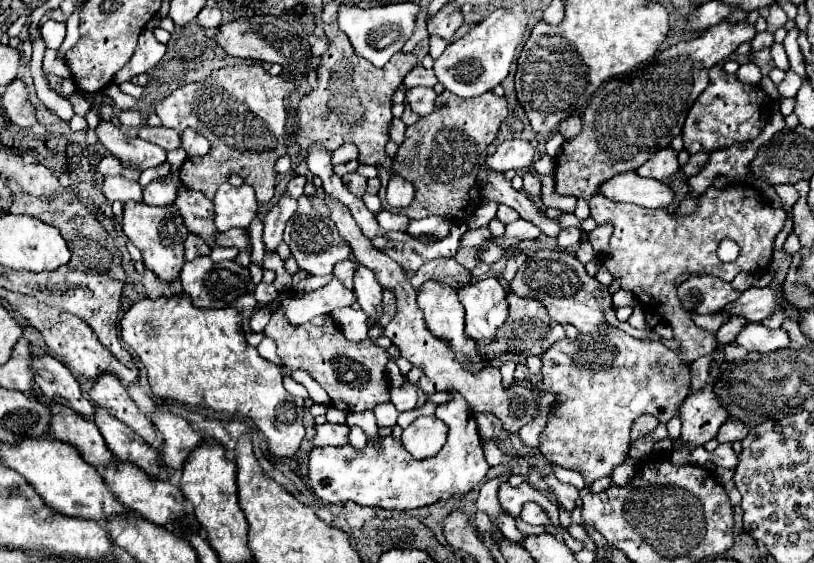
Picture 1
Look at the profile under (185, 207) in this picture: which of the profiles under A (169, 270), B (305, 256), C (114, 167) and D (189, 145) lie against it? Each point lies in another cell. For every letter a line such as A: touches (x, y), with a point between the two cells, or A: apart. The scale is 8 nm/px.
A: touches (182, 217)
B: apart
C: apart
D: apart

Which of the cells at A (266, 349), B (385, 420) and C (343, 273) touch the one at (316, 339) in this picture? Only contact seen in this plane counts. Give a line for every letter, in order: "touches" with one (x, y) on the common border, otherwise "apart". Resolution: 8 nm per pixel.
A: touches (275, 348)
B: touches (379, 404)
C: apart

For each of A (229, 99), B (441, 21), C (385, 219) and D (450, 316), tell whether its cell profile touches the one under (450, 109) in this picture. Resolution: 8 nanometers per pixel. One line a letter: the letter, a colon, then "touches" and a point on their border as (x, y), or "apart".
A: apart
B: apart
C: touches (399, 212)
D: apart

